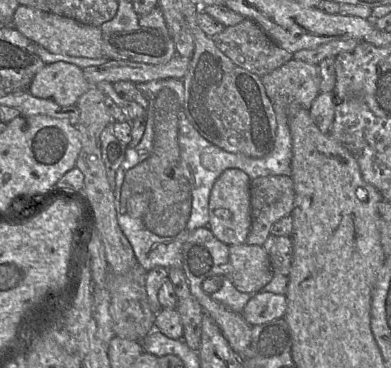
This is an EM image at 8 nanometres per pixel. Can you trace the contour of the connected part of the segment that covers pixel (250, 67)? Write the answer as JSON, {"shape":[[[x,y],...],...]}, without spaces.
{"shape":[[[244,19],[240,23],[225,27],[215,36],[214,43],[234,64],[262,77],[292,59],[293,54],[278,46],[254,21]]]}

